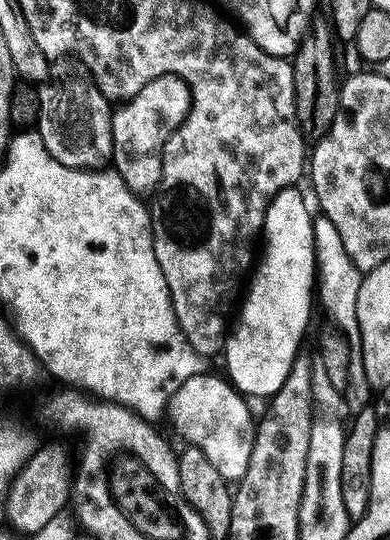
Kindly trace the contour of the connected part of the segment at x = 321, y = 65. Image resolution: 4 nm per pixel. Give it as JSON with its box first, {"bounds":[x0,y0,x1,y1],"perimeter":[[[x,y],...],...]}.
{"bounds":[293,24,341,144],"perimeter":[[[327,24],[317,26],[303,39],[299,49],[293,55],[295,122],[299,126],[300,134],[311,144],[318,144],[331,130],[333,120],[339,115],[341,89],[341,78],[335,75],[335,54],[331,51],[332,27]]]}

